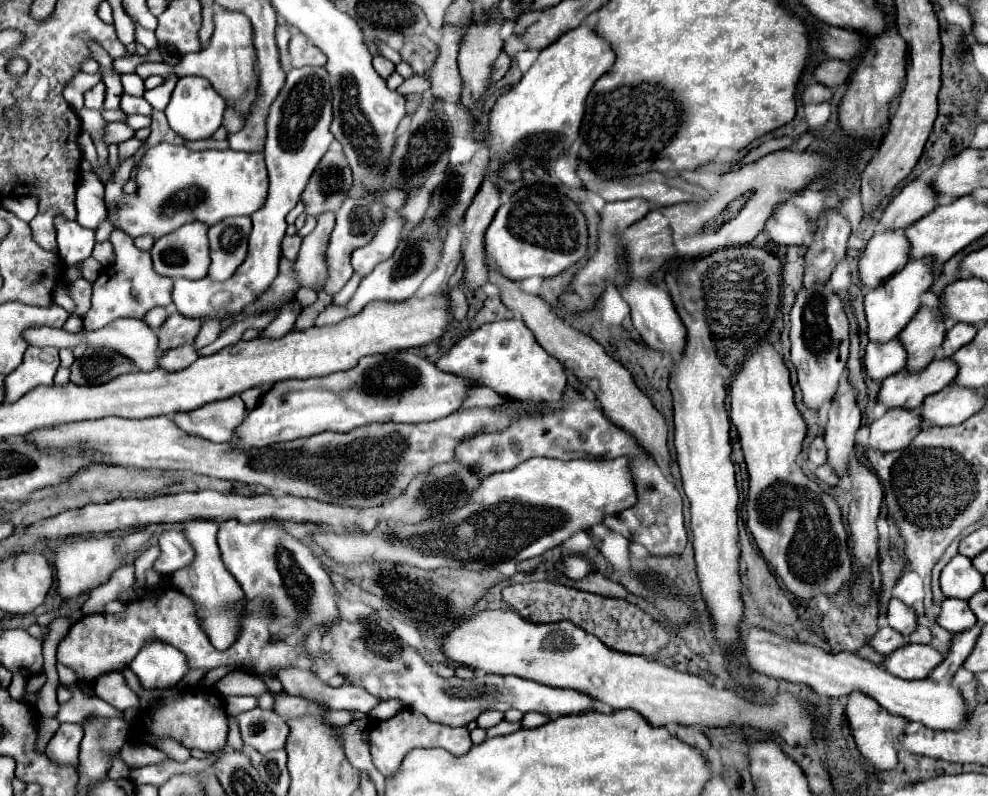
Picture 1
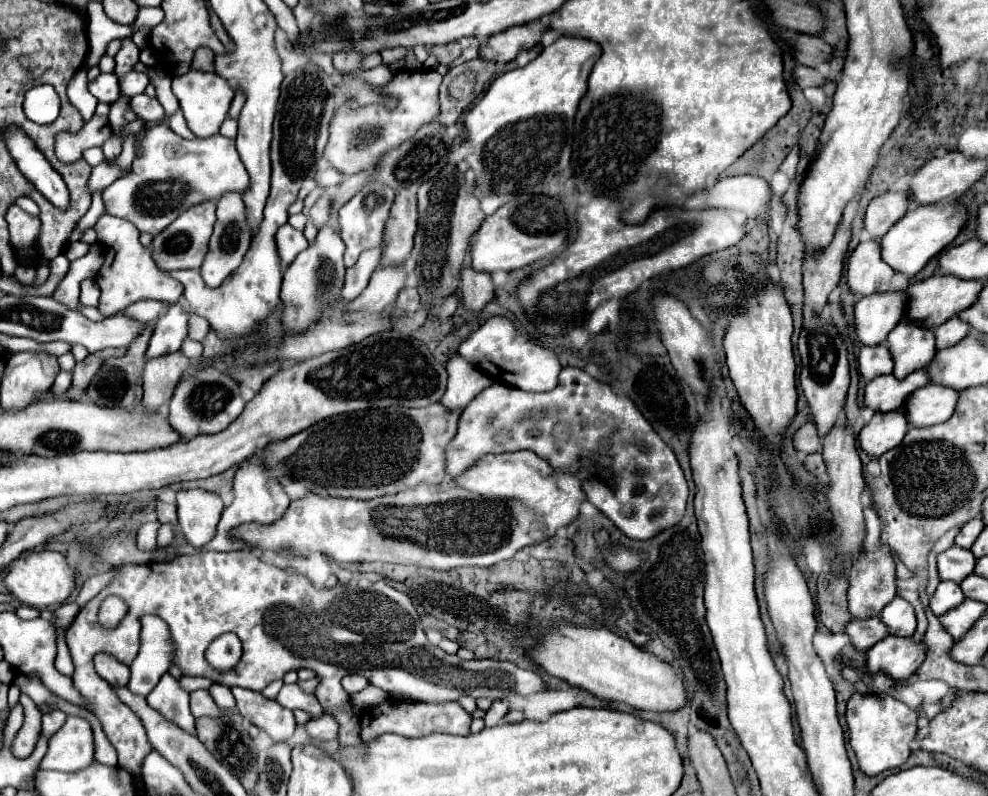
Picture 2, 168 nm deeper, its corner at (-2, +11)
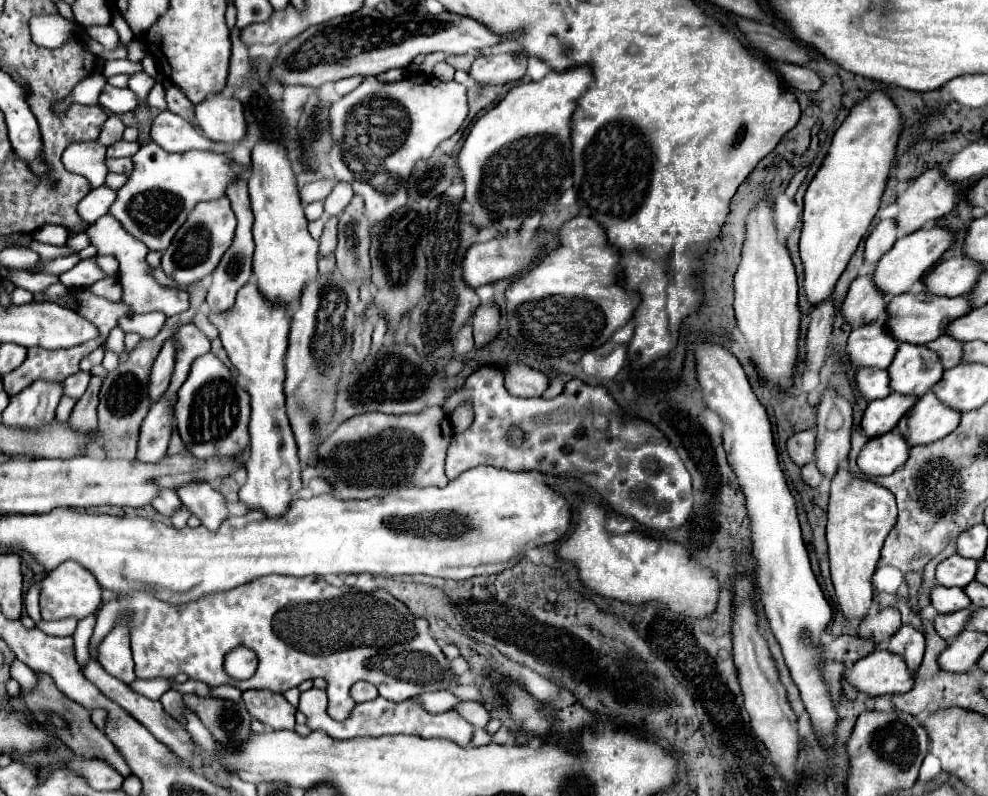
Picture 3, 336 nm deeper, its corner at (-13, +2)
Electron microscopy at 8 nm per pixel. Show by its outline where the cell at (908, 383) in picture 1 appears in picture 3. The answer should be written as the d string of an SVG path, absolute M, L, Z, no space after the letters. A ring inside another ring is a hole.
M889 394L887 398L869 402L863 418L861 418L861 430L867 438L877 438L885 432L891 432L901 416L913 406L915 398L901 398L901 394Z

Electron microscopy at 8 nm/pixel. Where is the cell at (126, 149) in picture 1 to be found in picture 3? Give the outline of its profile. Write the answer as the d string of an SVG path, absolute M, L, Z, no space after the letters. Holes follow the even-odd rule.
M105 158L105 166L109 172L117 172L117 174L131 174L133 170L131 158Z

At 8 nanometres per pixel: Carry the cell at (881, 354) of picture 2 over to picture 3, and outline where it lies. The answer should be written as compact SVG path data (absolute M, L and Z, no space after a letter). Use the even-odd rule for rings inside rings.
M857 370L855 374L855 386L857 390L869 400L887 398L889 392L889 378L885 370Z

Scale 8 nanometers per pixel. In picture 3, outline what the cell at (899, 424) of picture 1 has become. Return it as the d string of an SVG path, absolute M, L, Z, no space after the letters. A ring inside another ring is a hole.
M891 430L883 436L867 440L857 458L857 466L869 478L887 476L893 474L901 464L905 464L907 454L909 454L907 442L897 430Z

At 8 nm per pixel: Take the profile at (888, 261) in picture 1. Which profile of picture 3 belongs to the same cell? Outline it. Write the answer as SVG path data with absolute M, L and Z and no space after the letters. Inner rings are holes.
M871 274L853 280L843 304L841 304L841 316L849 326L861 326L869 324L873 320L879 320L885 312L889 298L885 298L877 286L871 280Z

